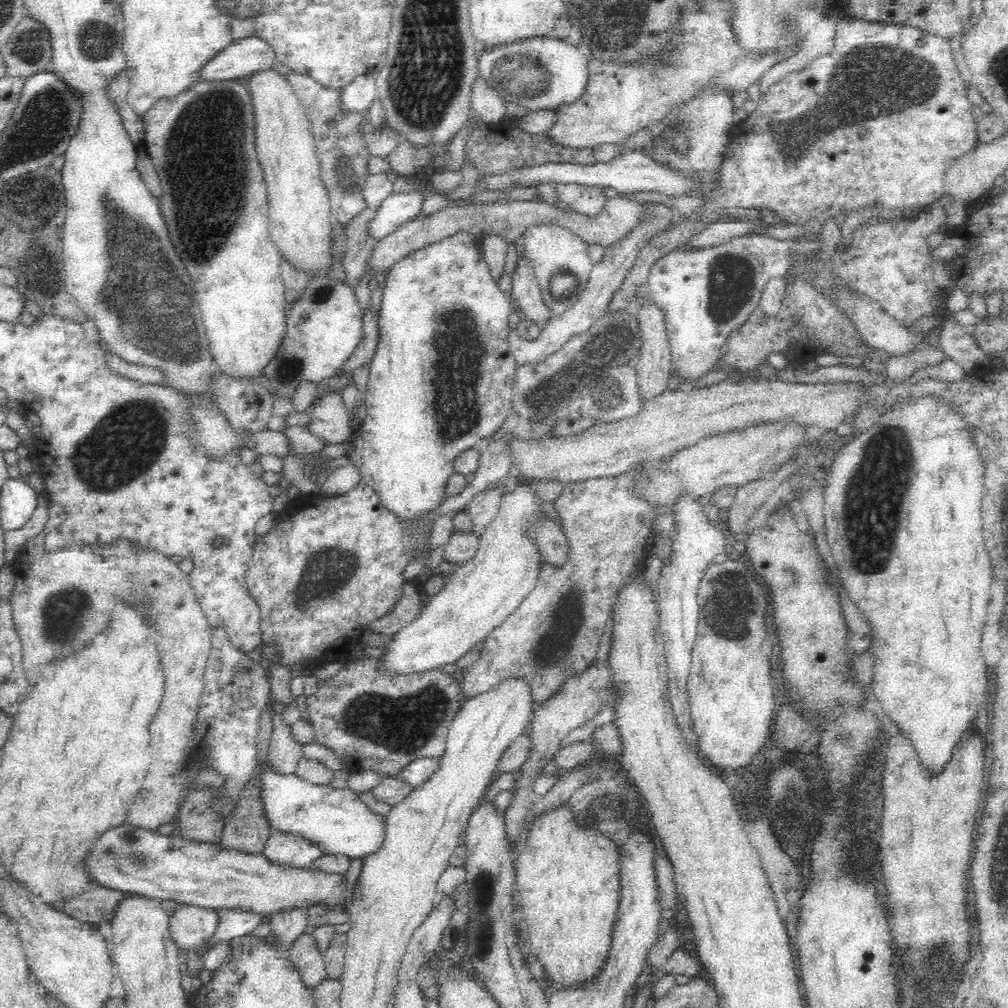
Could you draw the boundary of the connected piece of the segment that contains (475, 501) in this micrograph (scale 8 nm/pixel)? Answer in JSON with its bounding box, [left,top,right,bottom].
[464,479,506,532]

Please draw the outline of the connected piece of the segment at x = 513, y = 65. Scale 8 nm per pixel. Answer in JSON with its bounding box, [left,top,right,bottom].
[479,36,589,111]

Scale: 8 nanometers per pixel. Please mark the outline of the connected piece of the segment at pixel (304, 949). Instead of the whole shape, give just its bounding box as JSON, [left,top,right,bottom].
[286,933,328,990]

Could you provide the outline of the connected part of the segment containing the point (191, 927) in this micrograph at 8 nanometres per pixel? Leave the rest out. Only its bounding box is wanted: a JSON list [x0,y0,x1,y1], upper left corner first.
[169,904,220,954]

